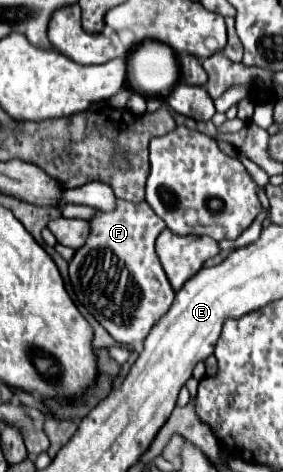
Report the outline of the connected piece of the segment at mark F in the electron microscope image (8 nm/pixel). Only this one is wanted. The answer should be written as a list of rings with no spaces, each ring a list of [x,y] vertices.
[[[117,201],[117,209],[113,213],[99,211],[97,217],[91,221],[91,235],[89,241],[75,251],[75,257],[69,261],[69,279],[77,299],[85,305],[85,309],[111,333],[117,343],[135,345],[143,343],[149,335],[151,327],[169,311],[175,291],[165,285],[165,273],[161,263],[157,261],[155,253],[155,239],[165,229],[165,223],[149,209],[143,201],[139,205]]]

